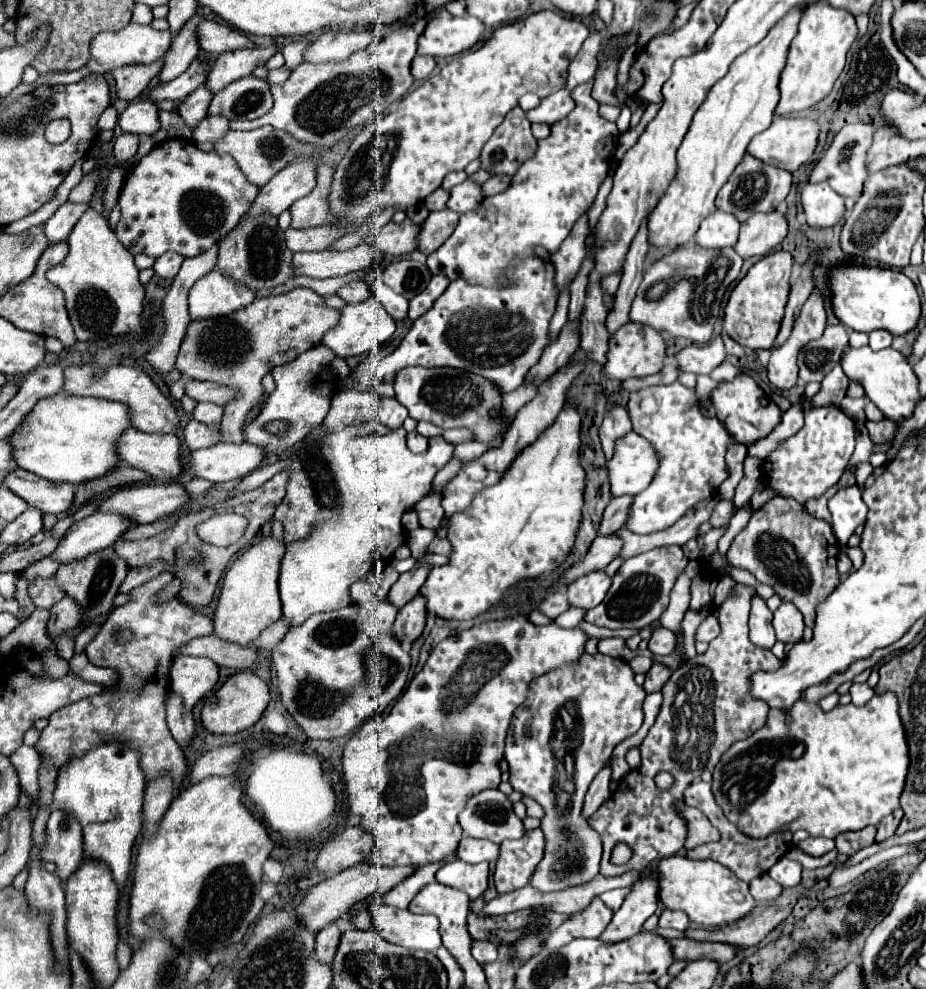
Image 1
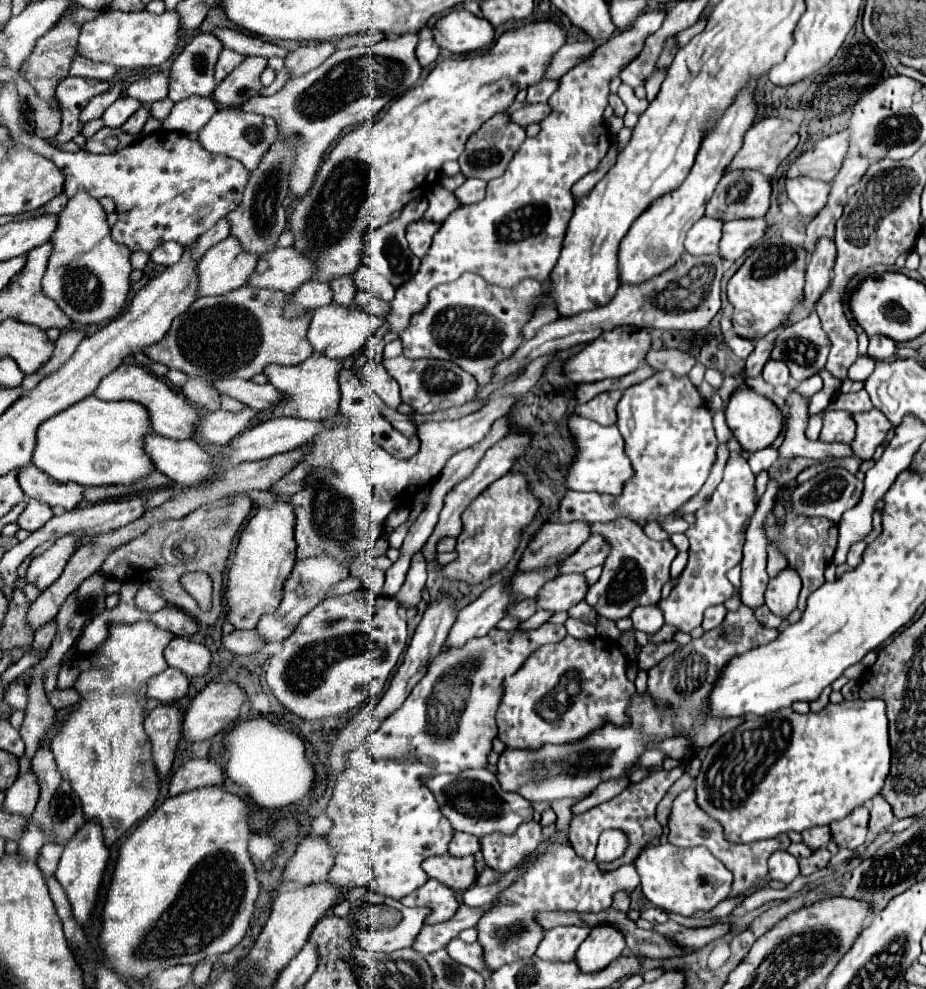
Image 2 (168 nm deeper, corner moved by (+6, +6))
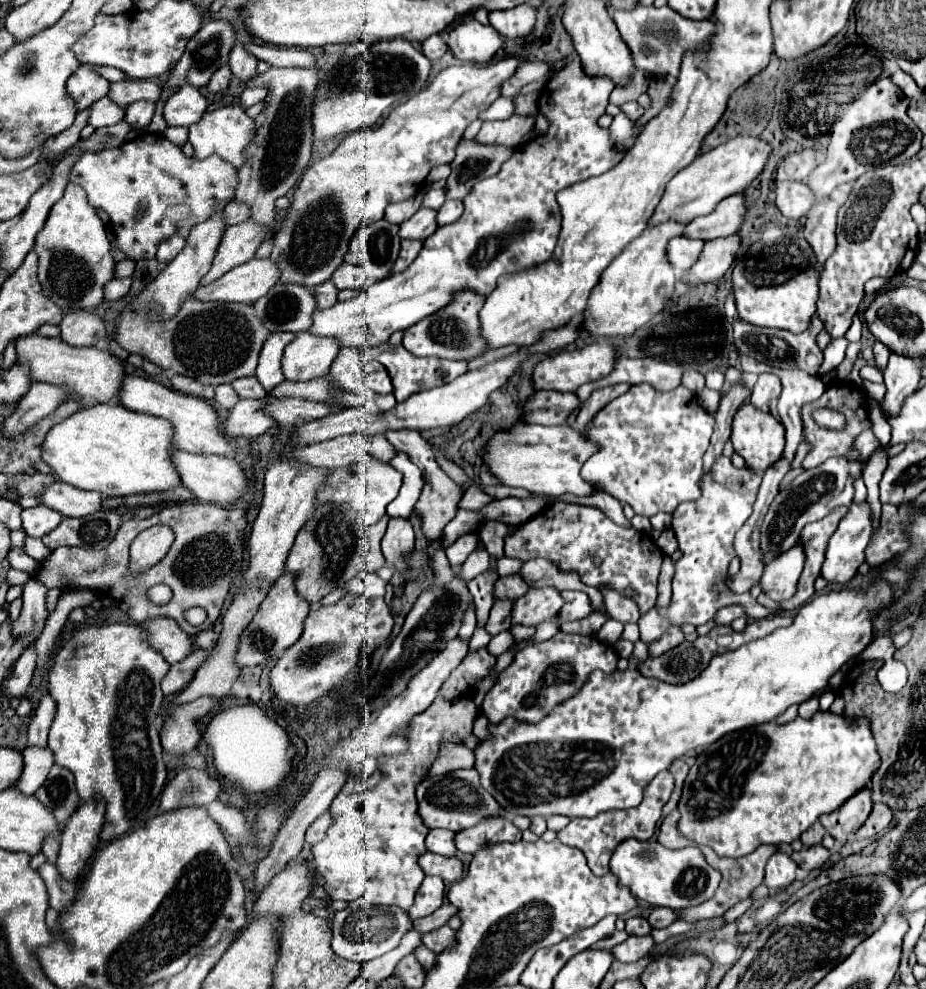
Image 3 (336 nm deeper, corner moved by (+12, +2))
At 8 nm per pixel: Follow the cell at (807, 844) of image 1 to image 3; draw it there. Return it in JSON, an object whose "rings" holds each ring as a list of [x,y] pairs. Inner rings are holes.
{"rings":[[[815,823],[815,825],[811,825],[811,829],[807,829],[807,831],[801,835],[801,841],[803,841],[805,847],[811,847],[811,845],[821,843],[823,835],[825,835],[823,825],[821,825],[821,823]]]}

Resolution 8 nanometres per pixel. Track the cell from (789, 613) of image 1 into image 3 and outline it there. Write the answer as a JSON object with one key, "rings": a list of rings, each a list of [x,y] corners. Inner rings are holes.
{"rings":[[[797,543],[789,551],[777,555],[769,565],[765,565],[761,577],[763,591],[777,603],[793,597],[803,565],[805,565],[803,545]]]}

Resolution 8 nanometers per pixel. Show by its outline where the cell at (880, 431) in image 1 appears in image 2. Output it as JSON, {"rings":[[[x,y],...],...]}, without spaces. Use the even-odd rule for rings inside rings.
{"rings":[[[871,409],[867,413],[855,413],[853,419],[857,423],[857,437],[851,443],[855,457],[835,461],[837,467],[849,469],[849,473],[855,473],[861,461],[867,461],[873,457],[877,445],[883,443],[883,439],[887,437],[887,433],[891,429],[891,423],[877,409]]]}

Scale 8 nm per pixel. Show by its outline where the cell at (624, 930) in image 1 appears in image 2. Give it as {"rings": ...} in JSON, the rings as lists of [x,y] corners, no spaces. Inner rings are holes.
{"rings":[[[597,925],[581,943],[575,959],[585,973],[599,971],[625,951],[625,937],[615,925]]]}

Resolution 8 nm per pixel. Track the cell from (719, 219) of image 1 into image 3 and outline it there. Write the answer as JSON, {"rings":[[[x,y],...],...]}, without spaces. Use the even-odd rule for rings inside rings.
{"rings":[[[675,237],[667,243],[665,251],[667,251],[667,259],[673,265],[673,269],[685,271],[699,259],[701,249],[703,249],[703,241],[699,241],[699,239]]]}

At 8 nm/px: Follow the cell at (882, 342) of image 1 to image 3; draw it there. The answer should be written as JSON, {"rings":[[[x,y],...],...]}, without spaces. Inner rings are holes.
{"rings":[[[875,343],[875,347],[873,347],[873,353],[875,353],[875,363],[877,363],[877,367],[883,371],[885,369],[885,365],[887,365],[887,361],[889,361],[889,355],[891,355],[891,351],[883,345],[883,343]]]}

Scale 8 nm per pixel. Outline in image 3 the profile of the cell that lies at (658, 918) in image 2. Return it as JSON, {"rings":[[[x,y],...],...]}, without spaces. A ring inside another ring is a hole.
{"rings":[[[631,917],[625,921],[625,931],[629,935],[649,935],[651,933],[651,925],[645,917]]]}

